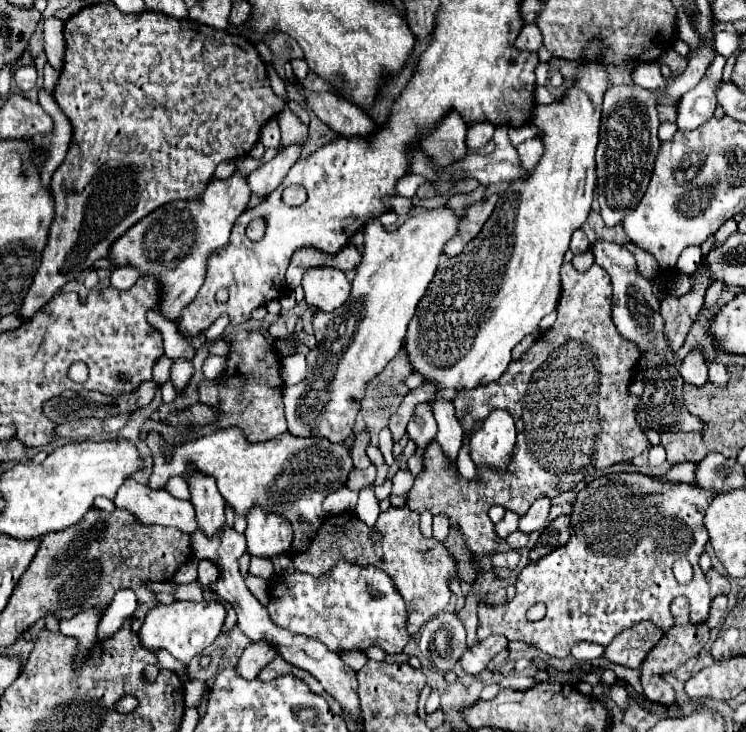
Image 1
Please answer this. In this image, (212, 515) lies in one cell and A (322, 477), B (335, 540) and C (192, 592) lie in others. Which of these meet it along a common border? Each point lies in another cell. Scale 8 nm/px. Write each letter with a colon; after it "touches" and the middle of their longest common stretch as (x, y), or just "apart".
A: touches (209, 475)
B: apart
C: apart

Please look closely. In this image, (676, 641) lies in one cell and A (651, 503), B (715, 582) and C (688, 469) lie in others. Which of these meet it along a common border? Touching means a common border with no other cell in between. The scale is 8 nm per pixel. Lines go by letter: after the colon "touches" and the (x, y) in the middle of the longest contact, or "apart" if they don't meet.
A: touches (689, 612)
B: apart
C: apart

